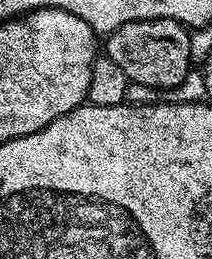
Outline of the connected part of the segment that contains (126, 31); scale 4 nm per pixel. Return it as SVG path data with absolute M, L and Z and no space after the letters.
M172 18L124 22L104 40L104 54L124 70L131 84L153 88L175 88L192 71L191 29Z

